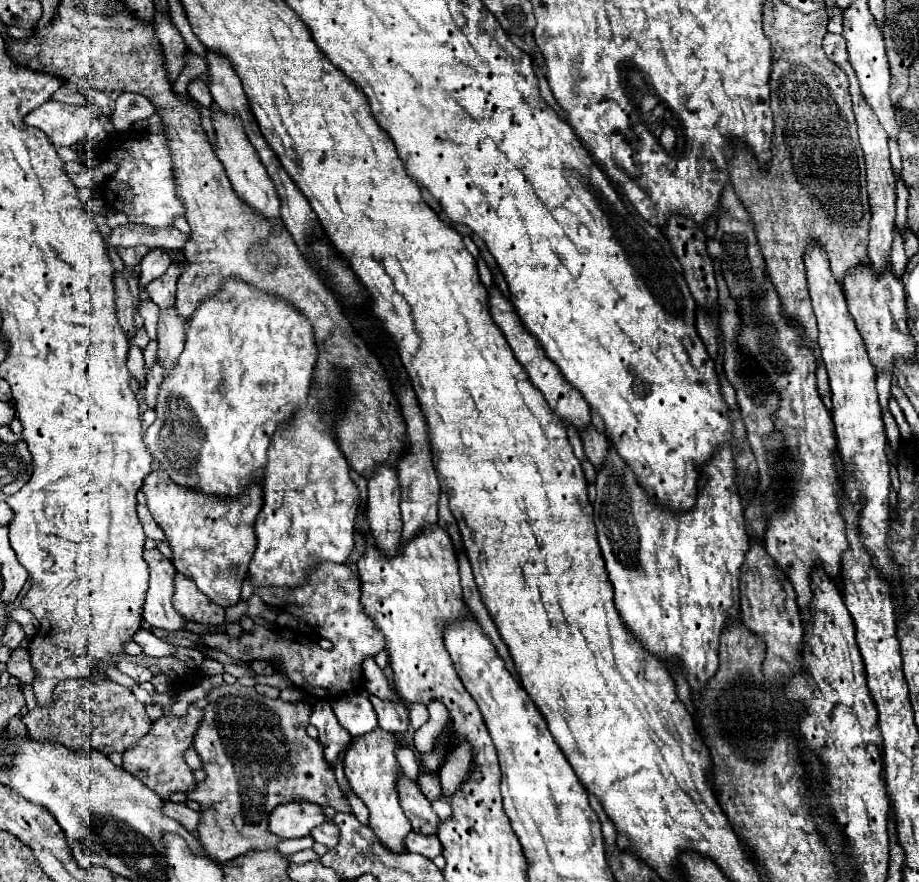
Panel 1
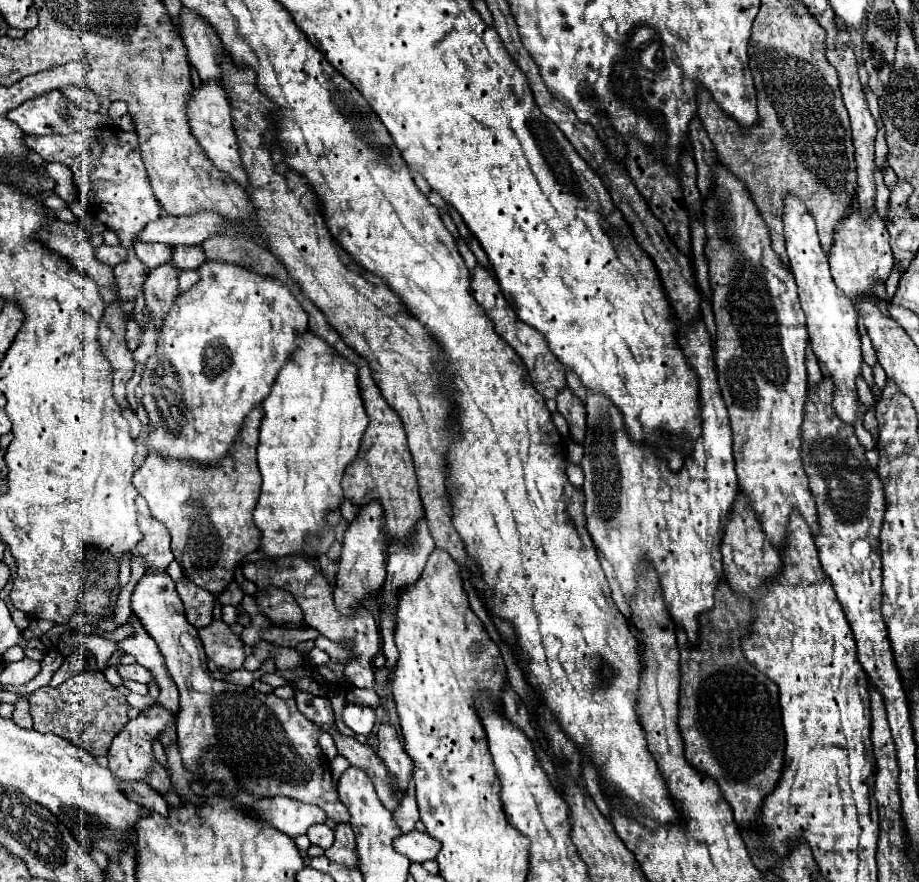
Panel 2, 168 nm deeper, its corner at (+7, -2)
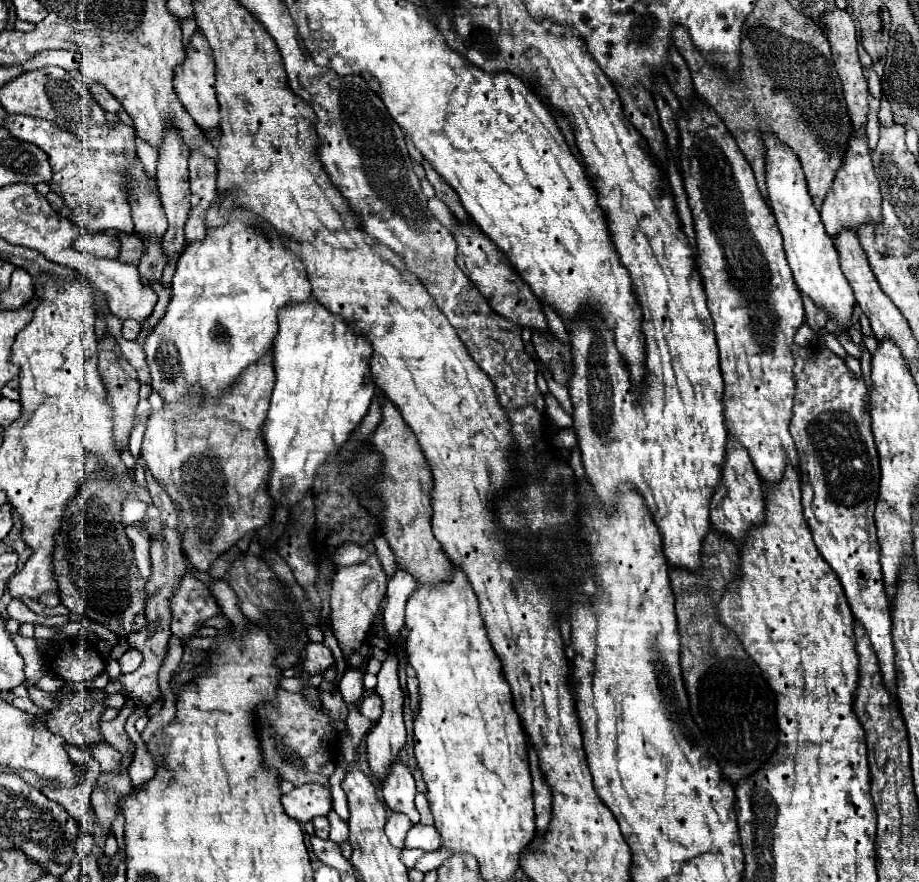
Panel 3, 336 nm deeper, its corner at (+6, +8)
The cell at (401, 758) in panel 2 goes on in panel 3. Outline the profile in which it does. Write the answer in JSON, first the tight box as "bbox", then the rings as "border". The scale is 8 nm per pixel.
{"bbox":[381,756,419,824],"border":[[[399,756],[389,766],[389,776],[383,782],[381,792],[383,792],[385,806],[391,812],[401,812],[409,816],[411,824],[419,824],[419,812],[415,810],[415,804],[413,804],[413,798],[417,794],[415,780],[413,780],[411,770],[403,766]]]}

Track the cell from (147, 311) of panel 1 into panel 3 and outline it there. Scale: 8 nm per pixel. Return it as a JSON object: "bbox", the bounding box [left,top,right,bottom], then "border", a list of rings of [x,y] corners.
{"bbox":[3,110,137,234],"border":[[[95,110],[91,112],[91,128],[86,133],[90,134],[87,142],[77,140],[71,132],[57,128],[57,124],[47,122],[43,118],[33,118],[33,116],[23,116],[23,114],[9,114],[5,118],[3,128],[25,142],[37,144],[43,152],[47,152],[53,178],[49,180],[49,188],[63,198],[63,204],[71,208],[69,220],[77,222],[83,234],[93,234],[101,230],[121,230],[121,232],[134,231],[133,220],[131,220],[131,208],[127,204],[127,192],[123,188],[125,182],[125,172],[129,166],[133,166],[133,160],[137,158],[135,154],[135,144],[133,136],[135,130],[117,124],[117,126],[107,126],[107,124],[95,126]]]}

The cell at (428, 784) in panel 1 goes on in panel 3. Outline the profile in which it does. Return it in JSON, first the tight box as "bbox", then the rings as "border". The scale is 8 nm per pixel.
{"bbox":[385,814,411,848],"border":[[[391,814],[385,824],[385,834],[389,842],[397,848],[405,848],[405,832],[409,832],[411,822],[403,814]]]}

